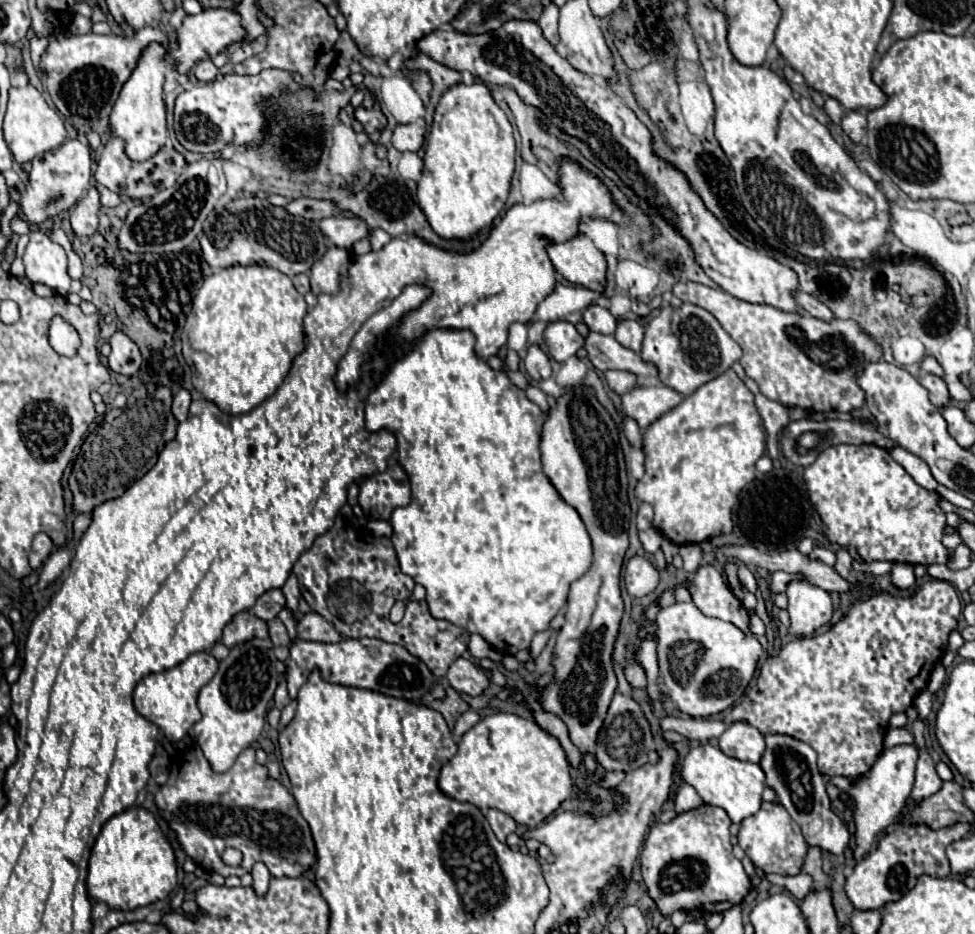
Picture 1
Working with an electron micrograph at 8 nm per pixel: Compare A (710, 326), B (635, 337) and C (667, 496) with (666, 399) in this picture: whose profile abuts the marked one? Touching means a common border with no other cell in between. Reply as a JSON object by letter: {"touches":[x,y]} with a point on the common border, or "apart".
{"A":{"touches":[670,387]},"B":"apart","C":{"touches":[662,414]}}

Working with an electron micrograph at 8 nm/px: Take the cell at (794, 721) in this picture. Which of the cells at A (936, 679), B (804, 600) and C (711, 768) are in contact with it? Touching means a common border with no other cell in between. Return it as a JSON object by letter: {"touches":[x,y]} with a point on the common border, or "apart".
{"A":{"touches":[929,675]},"B":{"touches":[814,634]},"C":"apart"}

